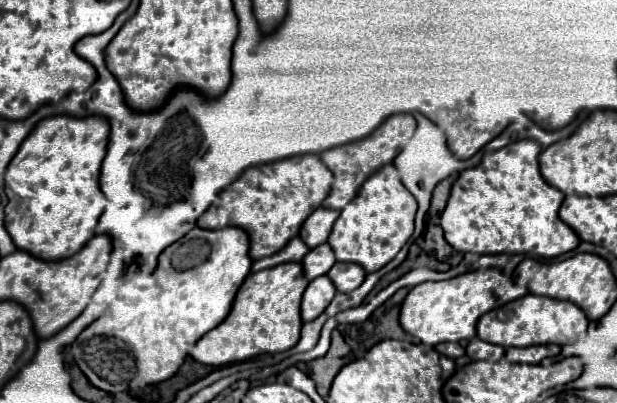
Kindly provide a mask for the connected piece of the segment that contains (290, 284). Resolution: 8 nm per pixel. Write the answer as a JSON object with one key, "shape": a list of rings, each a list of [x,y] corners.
{"shape":[[[283,263],[259,273],[251,273],[239,287],[227,319],[211,329],[207,335],[203,335],[193,345],[189,355],[203,365],[223,367],[251,359],[261,353],[291,349],[299,341],[299,331],[303,325],[299,317],[299,305],[307,283],[309,281],[303,275],[301,263]]]}

